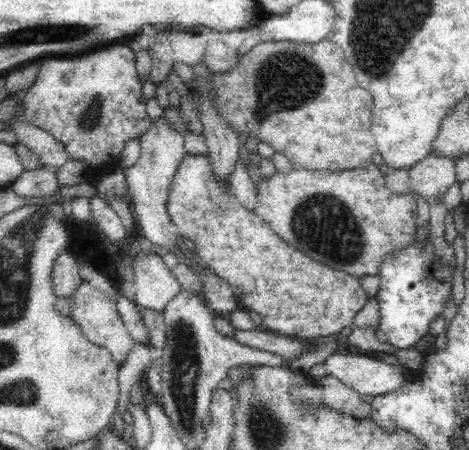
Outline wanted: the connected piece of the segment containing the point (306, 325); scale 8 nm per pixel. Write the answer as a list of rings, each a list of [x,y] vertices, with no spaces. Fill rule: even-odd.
[[[187,153],[180,162],[179,168],[173,177],[173,183],[170,186],[169,201],[168,201],[168,214],[169,219],[178,227],[180,235],[190,239],[195,245],[195,253],[202,258],[202,263],[206,264],[209,269],[211,269],[218,277],[226,280],[234,298],[240,307],[246,310],[256,311],[260,318],[262,318],[262,323],[269,329],[281,336],[294,337],[302,341],[308,341],[312,337],[323,337],[332,336],[341,333],[345,327],[352,326],[353,320],[355,319],[356,313],[366,305],[369,299],[366,296],[366,290],[362,288],[358,278],[356,276],[344,273],[343,271],[331,269],[326,265],[321,265],[316,261],[307,257],[304,253],[296,250],[294,247],[285,243],[285,241],[278,237],[276,233],[272,232],[272,229],[253,211],[245,209],[242,204],[238,202],[234,193],[232,193],[232,187],[229,181],[220,182],[219,177],[214,173],[212,169],[210,158],[205,154],[189,154]]]

